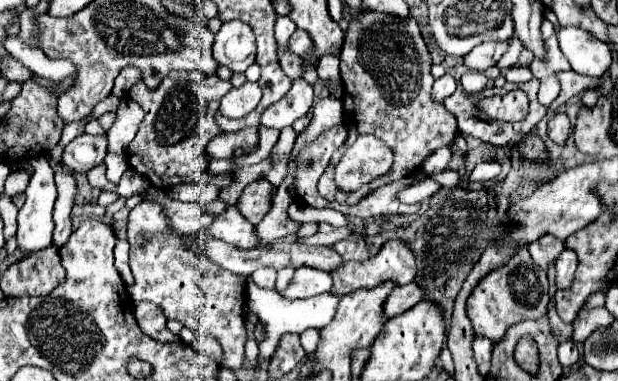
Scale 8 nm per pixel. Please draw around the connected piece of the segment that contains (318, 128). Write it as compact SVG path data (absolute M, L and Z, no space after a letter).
M334 97L322 99L314 107L314 115L310 119L308 129L296 139L296 145L294 145L294 151L292 153L296 153L300 147L304 147L312 139L316 139L324 129L330 129L330 127L340 125L340 123L342 123L342 101L340 99L334 99Z

